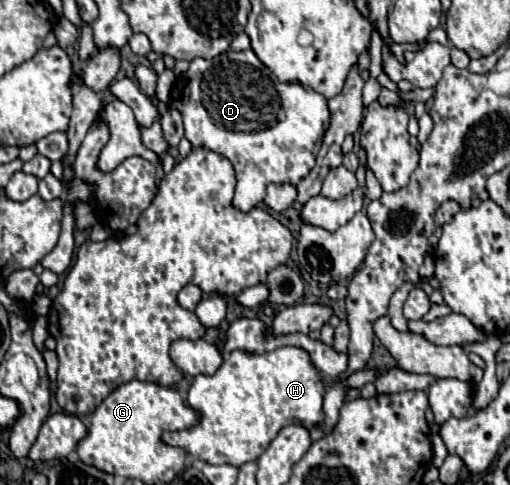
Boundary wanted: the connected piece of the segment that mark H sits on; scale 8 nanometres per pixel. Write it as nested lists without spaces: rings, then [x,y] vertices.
[[[279,347],[263,355],[233,351],[215,375],[197,375],[189,387],[187,405],[199,413],[199,423],[183,431],[167,431],[161,439],[167,445],[181,447],[187,455],[193,455],[199,461],[215,465],[229,463],[239,467],[247,461],[257,461],[283,427],[299,423],[307,429],[313,429],[313,425],[323,421],[323,393],[325,387],[317,369],[311,365],[309,355],[299,347]]]

